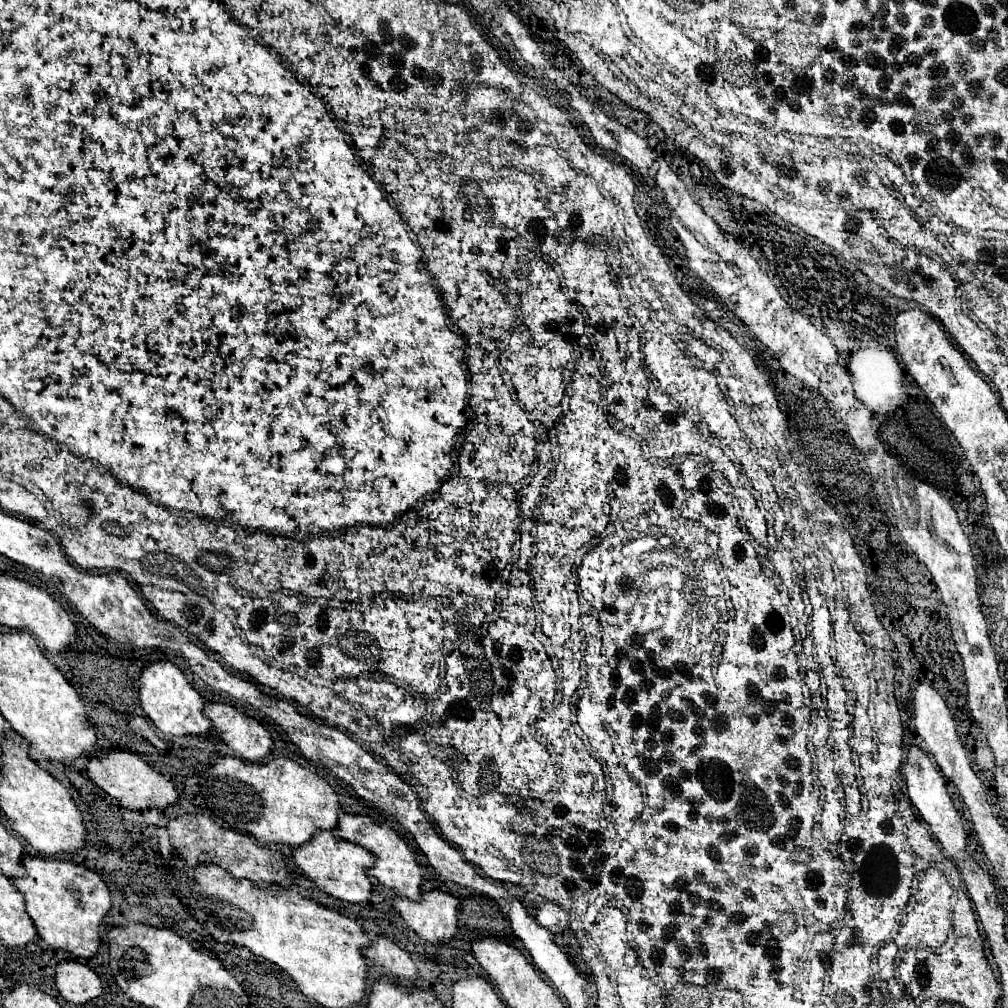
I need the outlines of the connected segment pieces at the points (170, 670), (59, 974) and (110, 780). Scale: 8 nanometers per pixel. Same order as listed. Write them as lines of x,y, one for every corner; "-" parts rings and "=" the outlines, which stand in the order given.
157,660
149,664
139,678
139,700
145,710
145,714
157,724
157,728
163,734
171,736
199,736
207,734
211,730
211,720
205,718
203,710
207,706
207,700
187,682
183,670
179,670
169,660
=
65,960
57,966
55,984
59,994
73,1004
87,1004
103,992
99,976
75,960
=
113,750
109,754
93,756
87,764
87,774
101,790
105,790
109,796
117,798
125,808
135,810
135,812
143,812
143,810
149,810
149,808
165,810
167,806
171,806
179,800
177,788
163,774
155,772
149,764
145,764
133,752

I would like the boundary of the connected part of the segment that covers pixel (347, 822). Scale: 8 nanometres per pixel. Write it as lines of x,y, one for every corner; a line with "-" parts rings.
341,814
335,836
345,838
353,844
359,844
377,856
377,862
369,874
375,876
375,880
379,884
393,890
397,896
405,896
409,900
421,900
421,896
423,896
421,894
421,880
423,880
421,866
415,860
415,852
403,842
403,838
391,826
387,826
387,824
363,824
361,816

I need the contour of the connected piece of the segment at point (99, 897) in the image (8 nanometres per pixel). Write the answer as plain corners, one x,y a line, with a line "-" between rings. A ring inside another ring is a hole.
23,856
23,864
27,876
13,880
13,884
25,896
27,914
35,922
37,934
51,948
71,952
79,958
95,956
101,946
103,920
111,910
111,892
107,884
95,872
89,872
69,860

